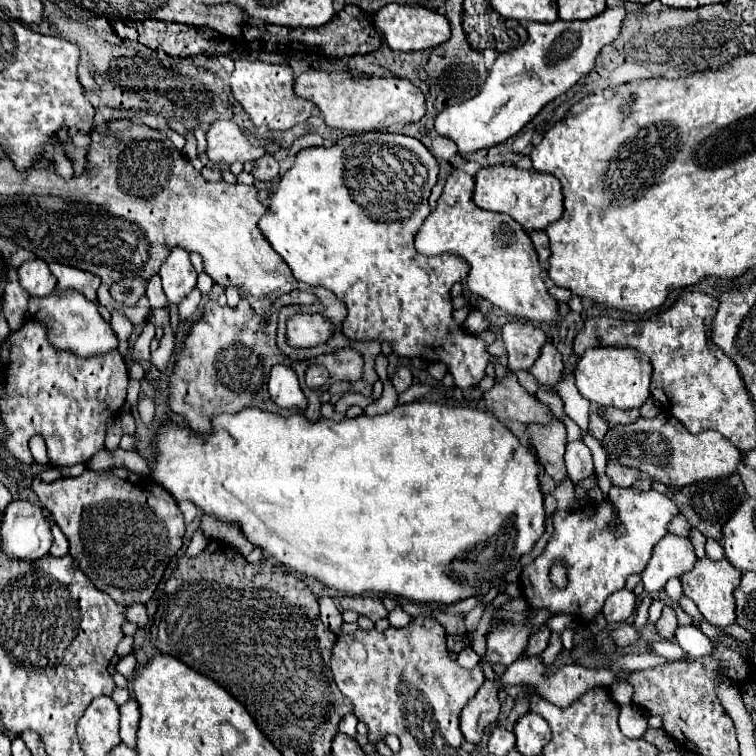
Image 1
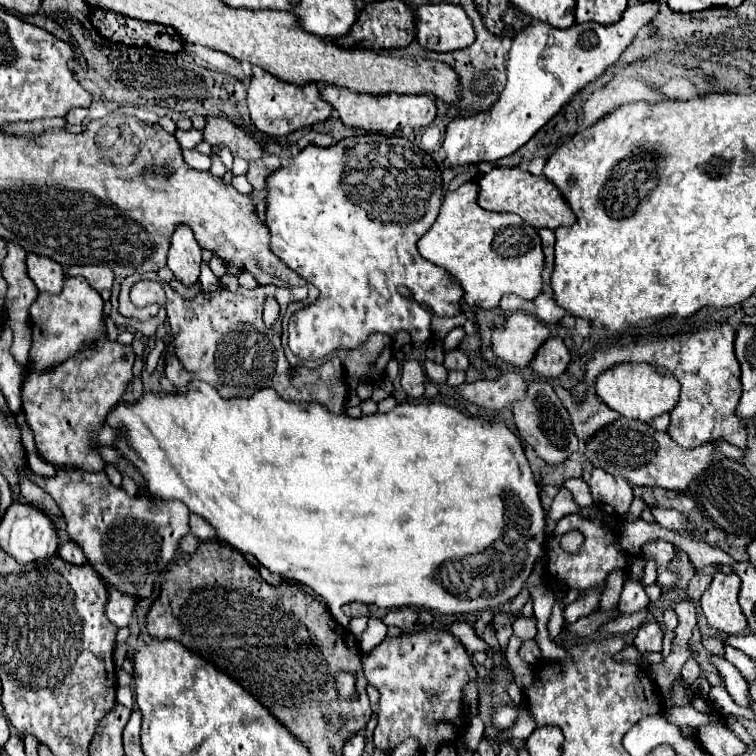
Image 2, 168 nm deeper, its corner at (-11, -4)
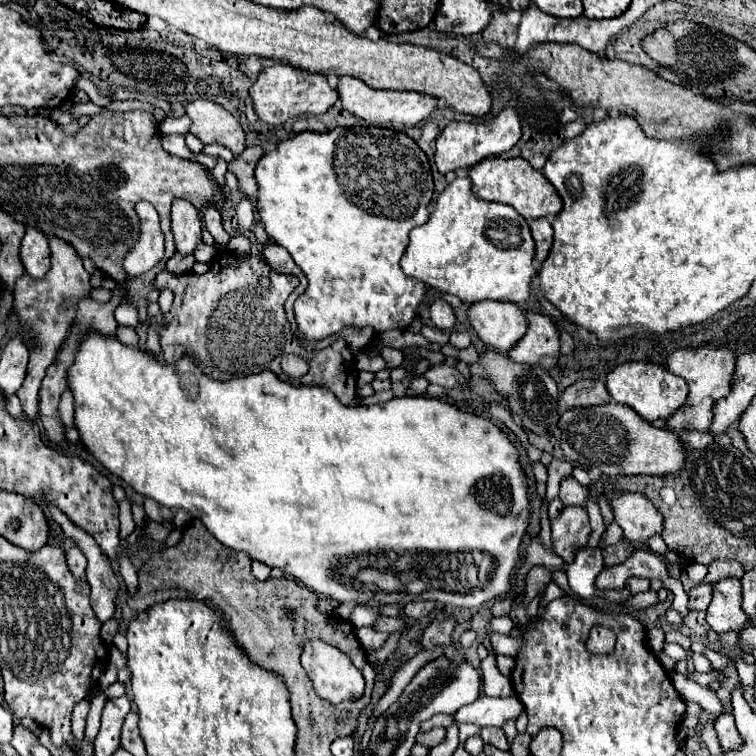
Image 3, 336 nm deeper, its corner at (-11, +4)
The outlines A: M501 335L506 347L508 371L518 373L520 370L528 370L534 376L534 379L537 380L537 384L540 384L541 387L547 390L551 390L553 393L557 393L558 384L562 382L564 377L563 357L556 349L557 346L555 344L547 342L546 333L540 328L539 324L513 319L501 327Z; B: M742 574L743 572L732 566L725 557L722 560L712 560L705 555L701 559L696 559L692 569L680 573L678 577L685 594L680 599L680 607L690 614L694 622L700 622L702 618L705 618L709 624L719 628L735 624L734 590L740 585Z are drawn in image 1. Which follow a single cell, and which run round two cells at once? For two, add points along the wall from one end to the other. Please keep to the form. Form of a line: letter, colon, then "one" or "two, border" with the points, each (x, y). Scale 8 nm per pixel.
A: two, border (547, 343), (539, 350), (539, 355), (529, 368), (530, 370)
B: two, border (684, 595), (687, 595), (693, 601), (703, 617)

